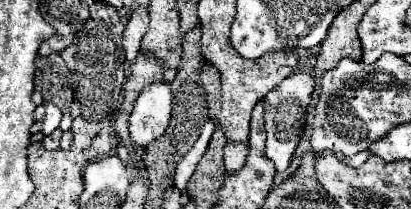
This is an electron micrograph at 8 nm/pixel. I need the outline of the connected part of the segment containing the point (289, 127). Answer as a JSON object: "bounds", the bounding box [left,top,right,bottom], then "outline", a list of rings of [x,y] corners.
{"bounds":[263,71,315,171],"outline":[[[297,71],[289,77],[285,77],[273,91],[267,93],[267,97],[263,99],[263,119],[265,119],[265,133],[267,133],[267,141],[265,141],[265,155],[273,161],[277,171],[285,171],[293,159],[293,153],[299,145],[299,139],[303,135],[303,127],[305,127],[305,115],[307,115],[307,107],[311,101],[311,93],[315,89],[315,77],[303,71]]]}

